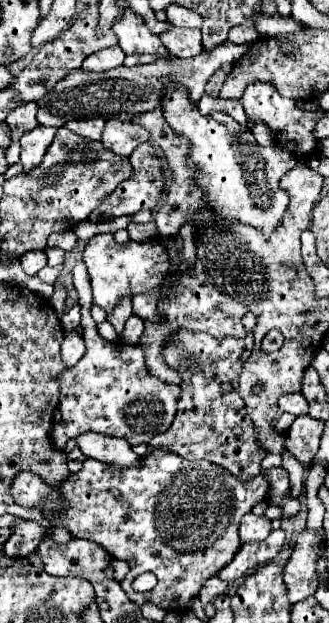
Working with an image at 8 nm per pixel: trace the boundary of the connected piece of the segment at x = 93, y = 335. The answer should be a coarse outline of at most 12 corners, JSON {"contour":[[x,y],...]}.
{"contour":[[100,338],[60,378],[50,444],[84,432],[148,444],[170,428],[180,386],[144,350]]}

